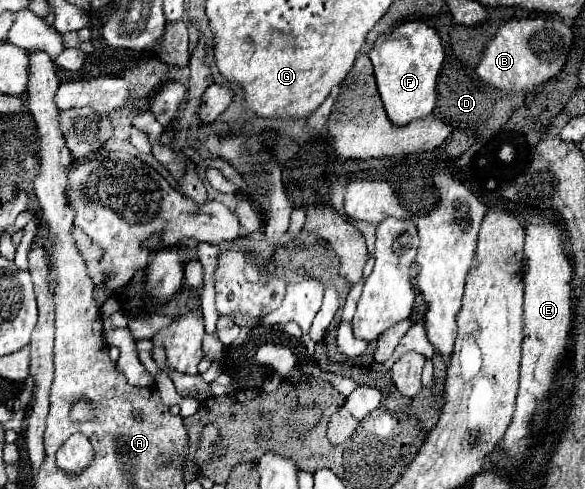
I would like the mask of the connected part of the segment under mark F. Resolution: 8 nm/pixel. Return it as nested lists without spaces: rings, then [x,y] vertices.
[[[420,20],[406,22],[390,36],[380,36],[370,50],[374,76],[386,114],[394,126],[406,126],[426,118],[436,104],[436,80],[444,62],[444,46],[434,28]]]

